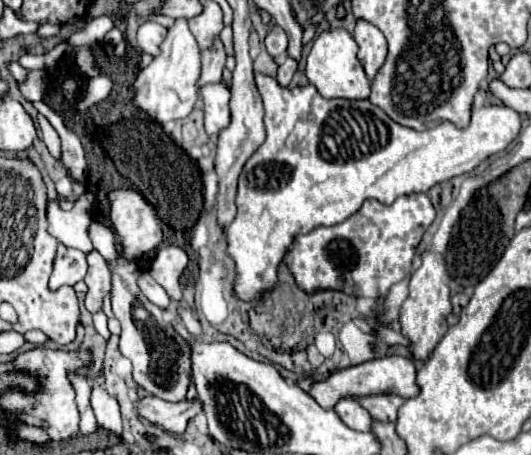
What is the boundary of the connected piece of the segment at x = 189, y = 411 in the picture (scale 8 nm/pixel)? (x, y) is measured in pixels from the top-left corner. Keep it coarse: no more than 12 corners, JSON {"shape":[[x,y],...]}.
{"shape":[[145,396],[135,414],[183,434],[201,412],[199,400],[163,402]]}

